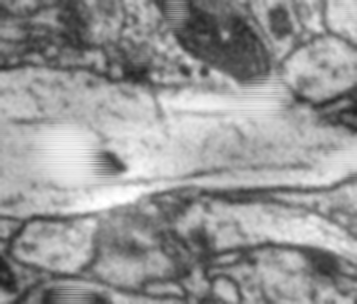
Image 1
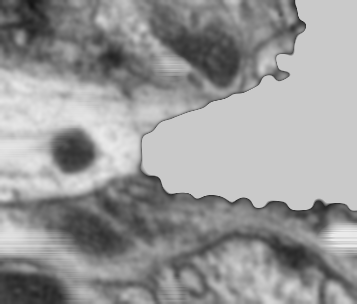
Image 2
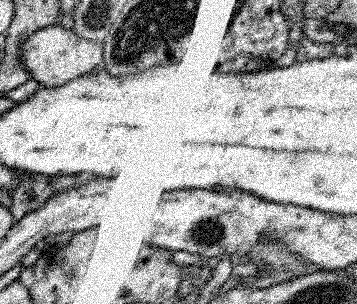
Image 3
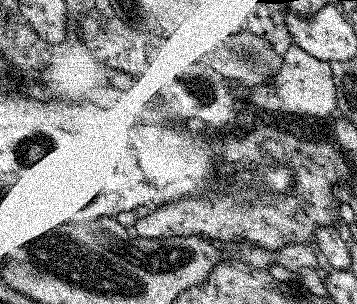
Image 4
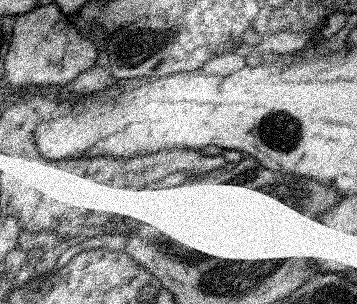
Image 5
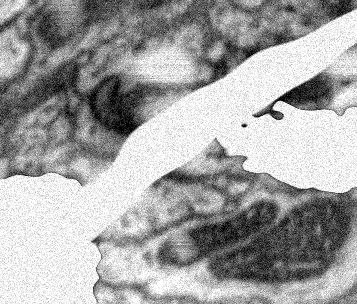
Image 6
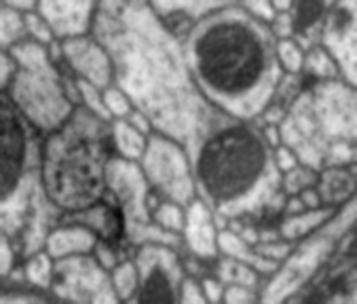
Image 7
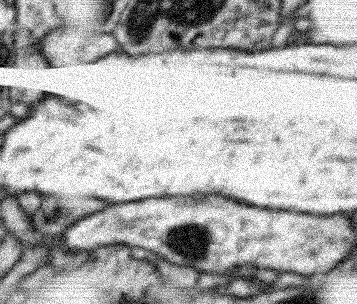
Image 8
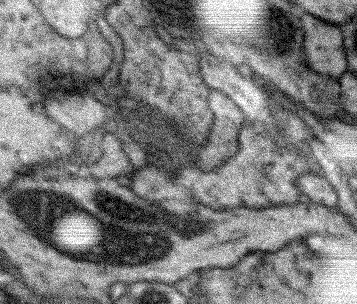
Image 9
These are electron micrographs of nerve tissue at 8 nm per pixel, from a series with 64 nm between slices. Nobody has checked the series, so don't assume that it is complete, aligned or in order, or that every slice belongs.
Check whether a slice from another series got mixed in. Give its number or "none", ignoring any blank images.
7

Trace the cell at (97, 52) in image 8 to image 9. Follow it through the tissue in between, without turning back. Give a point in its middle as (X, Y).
(325, 42)

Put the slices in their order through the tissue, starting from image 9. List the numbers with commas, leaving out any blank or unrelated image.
9, 6, 4, 5, 2, 1, 3, 8

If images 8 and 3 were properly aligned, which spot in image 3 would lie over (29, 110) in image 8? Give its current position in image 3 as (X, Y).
(16, 94)

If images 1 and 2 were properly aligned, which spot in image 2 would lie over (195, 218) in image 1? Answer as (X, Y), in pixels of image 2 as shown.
(162, 207)

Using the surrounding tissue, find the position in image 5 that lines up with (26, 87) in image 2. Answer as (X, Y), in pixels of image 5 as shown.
(326, 74)

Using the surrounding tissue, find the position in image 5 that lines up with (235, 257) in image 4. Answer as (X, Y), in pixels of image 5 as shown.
(98, 245)

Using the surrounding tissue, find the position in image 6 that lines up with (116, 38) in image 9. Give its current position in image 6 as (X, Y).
(206, 12)

